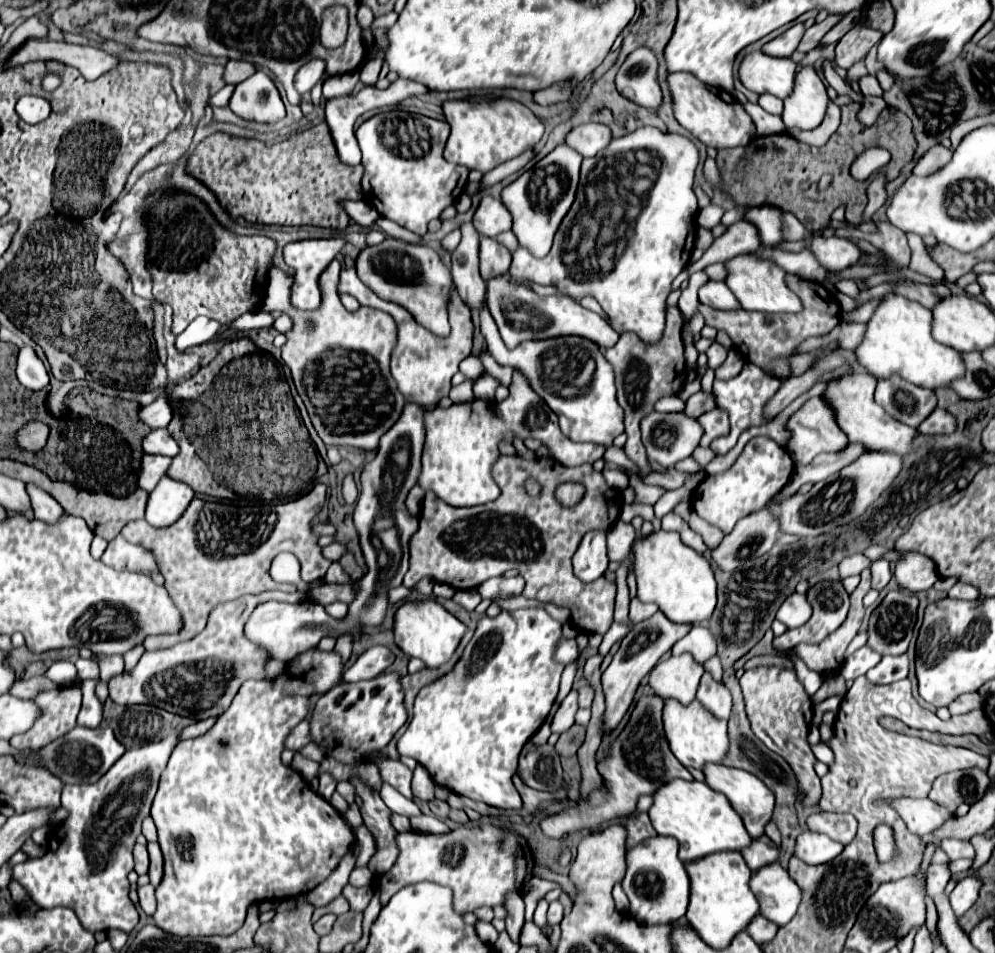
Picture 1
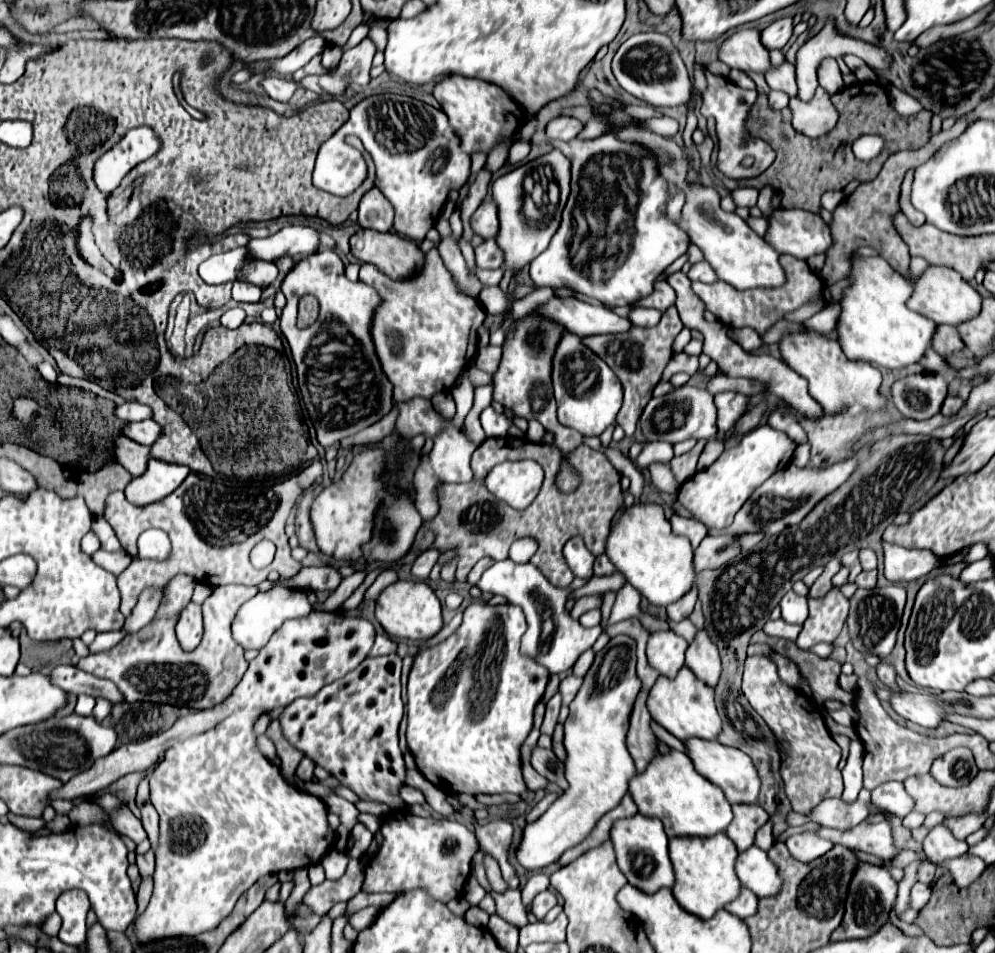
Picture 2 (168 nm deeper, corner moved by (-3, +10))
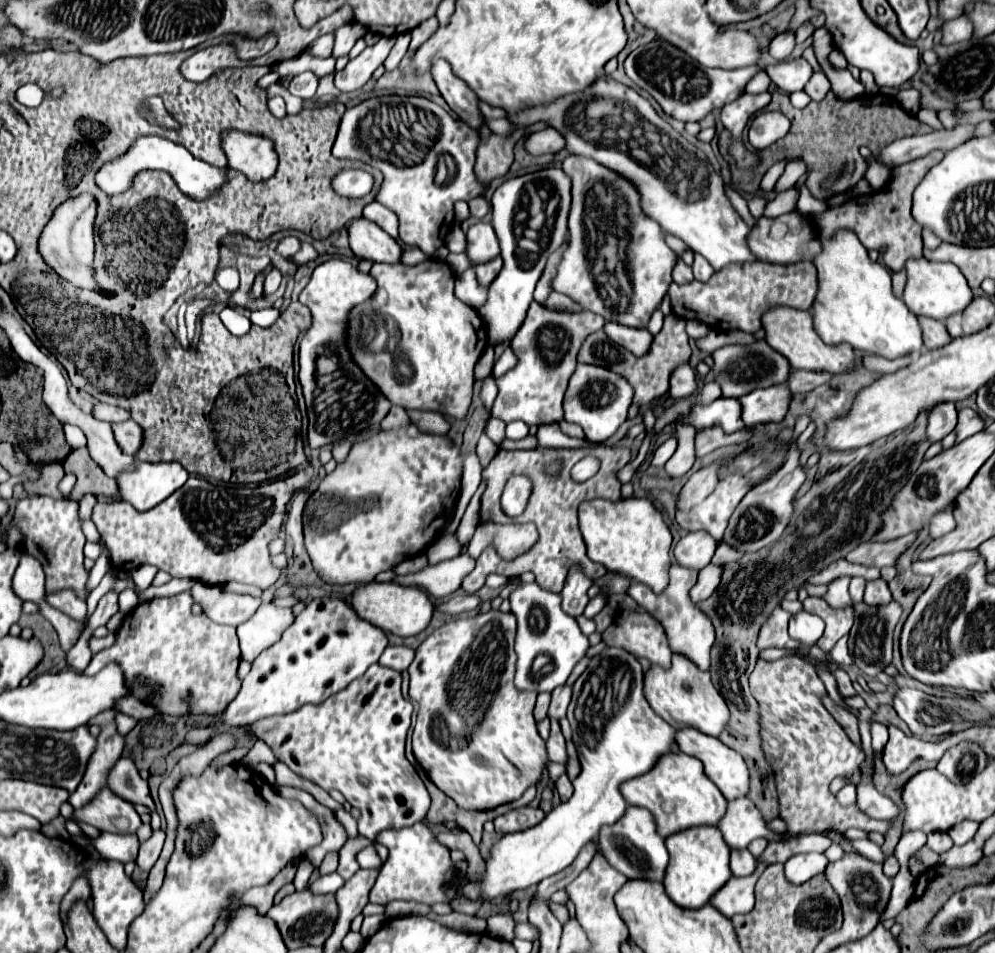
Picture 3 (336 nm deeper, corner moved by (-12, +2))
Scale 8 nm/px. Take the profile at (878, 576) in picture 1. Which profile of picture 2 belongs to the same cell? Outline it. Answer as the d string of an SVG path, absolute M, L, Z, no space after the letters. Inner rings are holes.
M862 571L862 573L858 575L858 579L856 579L856 585L858 585L858 587L864 587L864 589L874 587L874 585L876 585L876 573L878 573L878 571Z

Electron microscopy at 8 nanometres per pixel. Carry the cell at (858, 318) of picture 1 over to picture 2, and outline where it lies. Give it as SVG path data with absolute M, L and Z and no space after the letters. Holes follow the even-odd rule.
M830 303L830 305L826 305L822 311L818 311L816 315L812 315L812 317L804 323L804 327L814 329L814 331L818 331L818 333L828 333L828 331L832 331L832 329L836 327L838 317L840 317L840 305L838 305L838 303Z

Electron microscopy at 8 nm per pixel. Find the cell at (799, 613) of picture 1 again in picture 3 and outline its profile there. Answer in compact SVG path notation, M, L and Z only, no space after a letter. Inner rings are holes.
M801 611L791 617L789 621L789 637L797 639L803 647L811 647L817 643L817 639L823 635L825 623L813 613Z

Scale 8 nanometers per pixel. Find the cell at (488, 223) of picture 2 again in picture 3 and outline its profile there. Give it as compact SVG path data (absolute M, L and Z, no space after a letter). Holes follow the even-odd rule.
M479 221L469 227L465 255L473 265L487 263L499 255L499 241L491 223Z

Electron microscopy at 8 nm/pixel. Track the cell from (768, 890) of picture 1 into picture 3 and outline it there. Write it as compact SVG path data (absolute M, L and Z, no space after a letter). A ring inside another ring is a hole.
M733 851L729 855L729 867L735 877L745 877L751 875L757 867L757 859L749 851Z

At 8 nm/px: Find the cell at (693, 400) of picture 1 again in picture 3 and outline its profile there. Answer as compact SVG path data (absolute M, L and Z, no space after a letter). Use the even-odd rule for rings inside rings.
M797 371L795 375L789 377L787 385L793 393L805 393L811 391L813 387L819 387L823 383L829 383L833 379L833 375L825 375L825 371Z

